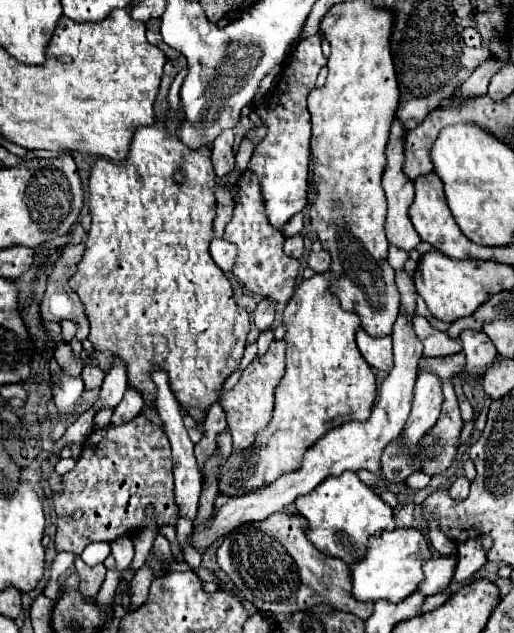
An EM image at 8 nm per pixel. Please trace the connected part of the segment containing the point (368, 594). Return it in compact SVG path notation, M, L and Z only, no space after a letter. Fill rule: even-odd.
M393 529L379 537L369 537L365 557L349 565L351 573L351 595L357 601L391 601L399 603L413 593L423 577L421 565L431 559L431 547L417 529Z

